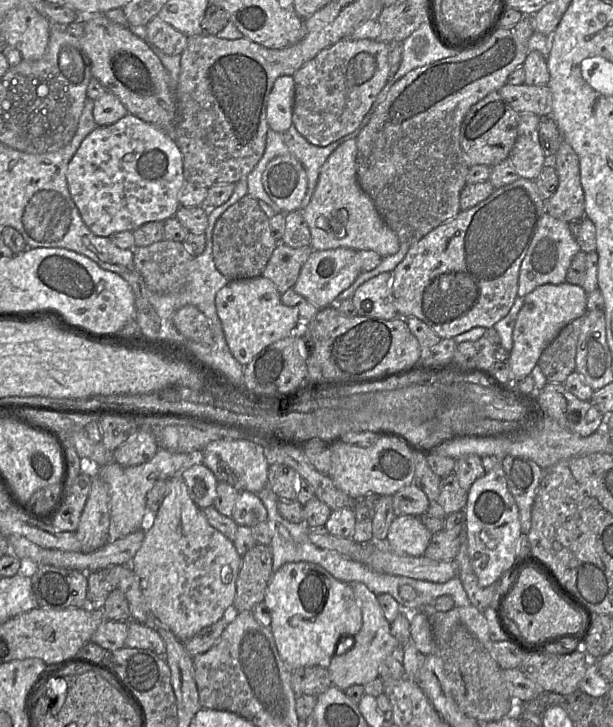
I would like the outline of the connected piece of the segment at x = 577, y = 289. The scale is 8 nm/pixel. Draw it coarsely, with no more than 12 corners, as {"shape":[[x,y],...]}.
{"shape":[[543,284],[522,299],[508,358],[513,382],[587,313],[586,292]]}

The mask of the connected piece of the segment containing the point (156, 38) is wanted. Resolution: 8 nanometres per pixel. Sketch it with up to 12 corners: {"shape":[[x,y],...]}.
{"shape":[[158,16],[145,28],[150,45],[181,54],[188,36]]}

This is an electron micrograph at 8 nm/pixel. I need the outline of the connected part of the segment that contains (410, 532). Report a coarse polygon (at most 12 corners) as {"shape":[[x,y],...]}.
{"shape":[[396,516],[385,545],[421,557],[432,534],[419,517]]}

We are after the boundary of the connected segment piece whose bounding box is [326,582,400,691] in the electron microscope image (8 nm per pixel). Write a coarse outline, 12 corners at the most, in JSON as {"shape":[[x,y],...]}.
{"shape":[[348,583],[362,627],[345,654],[327,663],[332,686],[345,691],[379,677],[399,654],[377,596]]}

